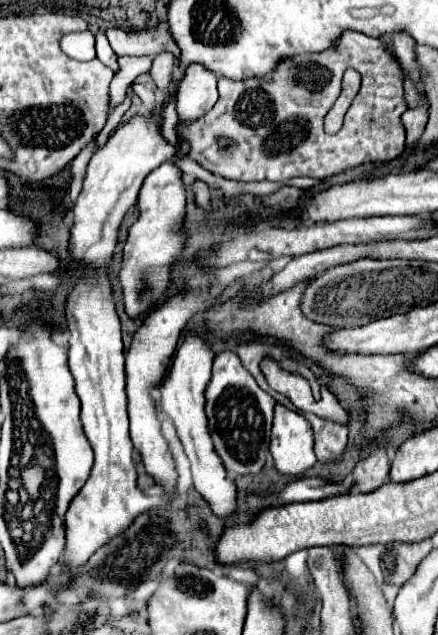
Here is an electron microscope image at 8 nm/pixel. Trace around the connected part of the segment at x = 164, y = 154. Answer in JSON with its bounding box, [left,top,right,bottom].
[62,107,320,569]

